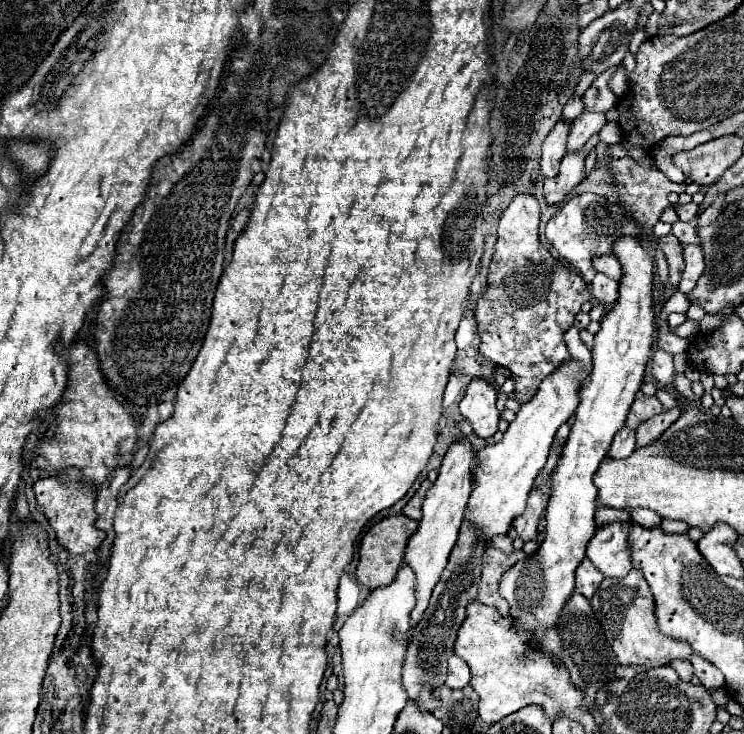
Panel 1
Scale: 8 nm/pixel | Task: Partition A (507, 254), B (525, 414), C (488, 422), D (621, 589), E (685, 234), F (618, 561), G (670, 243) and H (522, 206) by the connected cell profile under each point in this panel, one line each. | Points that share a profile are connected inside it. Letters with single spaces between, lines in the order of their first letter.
A H
B
C
D
E
F
G

